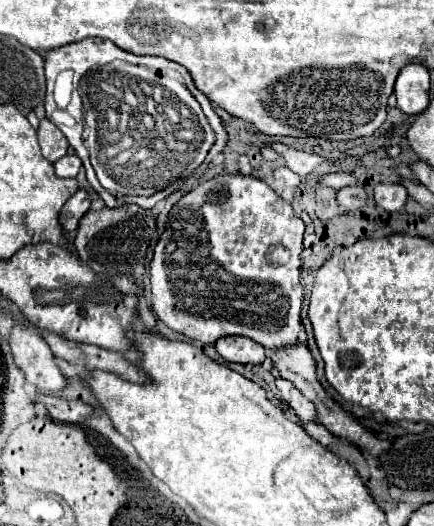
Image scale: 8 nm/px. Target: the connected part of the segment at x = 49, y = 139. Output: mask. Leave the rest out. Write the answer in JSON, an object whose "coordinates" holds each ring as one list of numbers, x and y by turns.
{"coordinates":[[49,118,39,120,37,136,39,136,39,146,43,150,43,156,49,162,57,162,61,156,67,154,67,148,69,148,67,138,63,136,63,132]]}

